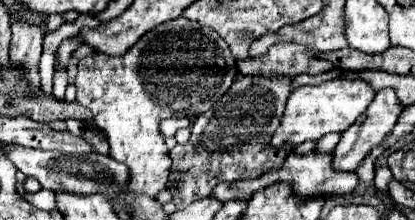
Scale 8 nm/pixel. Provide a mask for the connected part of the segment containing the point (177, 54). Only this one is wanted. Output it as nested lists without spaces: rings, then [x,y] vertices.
[[[178,17],[148,31],[130,51],[126,51],[126,55],[108,57],[102,53],[92,53],[80,59],[76,75],[76,101],[94,113],[96,127],[106,133],[110,143],[110,157],[130,167],[130,191],[156,197],[156,193],[168,185],[172,167],[168,147],[158,131],[160,121],[166,117],[176,117],[176,113],[206,113],[230,89],[234,77],[236,59],[232,57],[228,43],[212,27],[202,27],[196,21]]]

